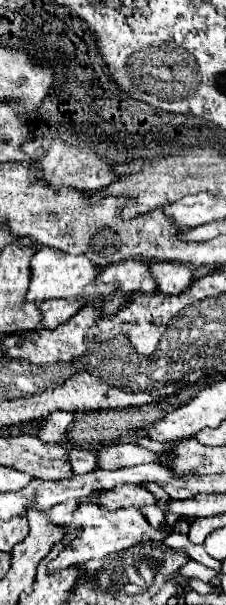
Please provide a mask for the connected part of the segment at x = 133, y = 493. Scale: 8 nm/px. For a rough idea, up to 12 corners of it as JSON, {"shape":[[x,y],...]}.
{"shape":[[119,485],[89,497],[107,509],[159,505],[139,485]]}

